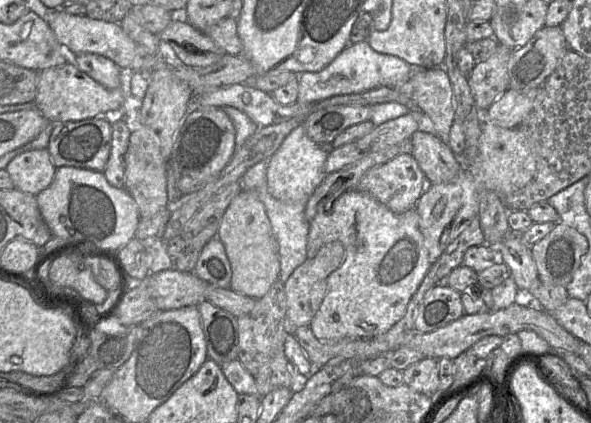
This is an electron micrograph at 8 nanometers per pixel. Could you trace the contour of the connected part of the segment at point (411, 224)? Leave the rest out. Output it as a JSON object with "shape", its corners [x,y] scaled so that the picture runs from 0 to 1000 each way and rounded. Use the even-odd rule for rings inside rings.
{"shape":[[[602,444],[587,449],[525,525],[519,608],[533,608],[547,579],[562,570],[579,574],[585,600],[579,624],[555,652],[552,697],[523,766],[531,794],[541,806],[567,806],[582,799],[628,801],[655,785],[684,747],[694,707],[731,626],[709,541],[704,492],[672,506],[618,454]]]}

